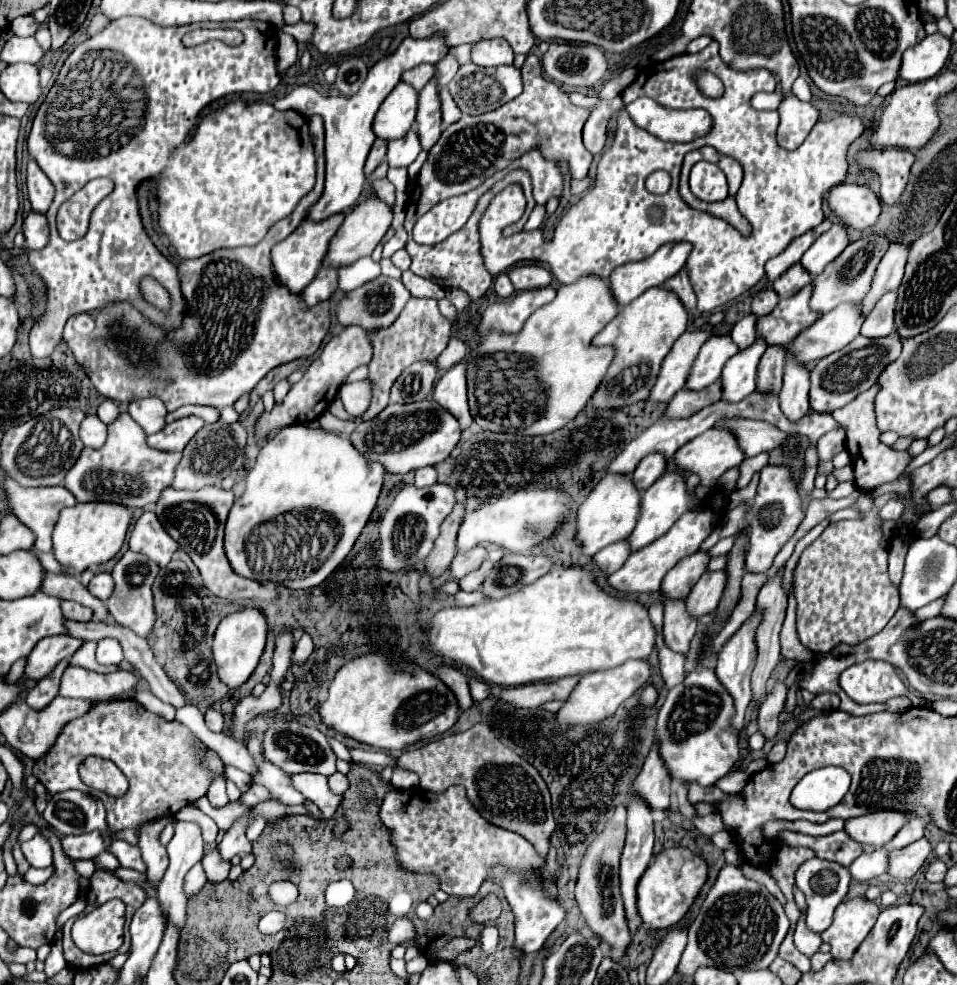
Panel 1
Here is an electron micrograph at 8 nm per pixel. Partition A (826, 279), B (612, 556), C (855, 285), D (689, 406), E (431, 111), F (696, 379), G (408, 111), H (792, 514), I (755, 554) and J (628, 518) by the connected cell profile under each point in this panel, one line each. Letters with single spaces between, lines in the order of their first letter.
A C
B
D
E
F
G
H I
J

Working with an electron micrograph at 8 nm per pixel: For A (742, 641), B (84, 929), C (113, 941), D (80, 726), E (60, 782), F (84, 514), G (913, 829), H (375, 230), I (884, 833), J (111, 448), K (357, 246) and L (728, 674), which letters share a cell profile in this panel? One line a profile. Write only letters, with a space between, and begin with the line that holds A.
A L
B C
D E
F
G
H K
I
J

